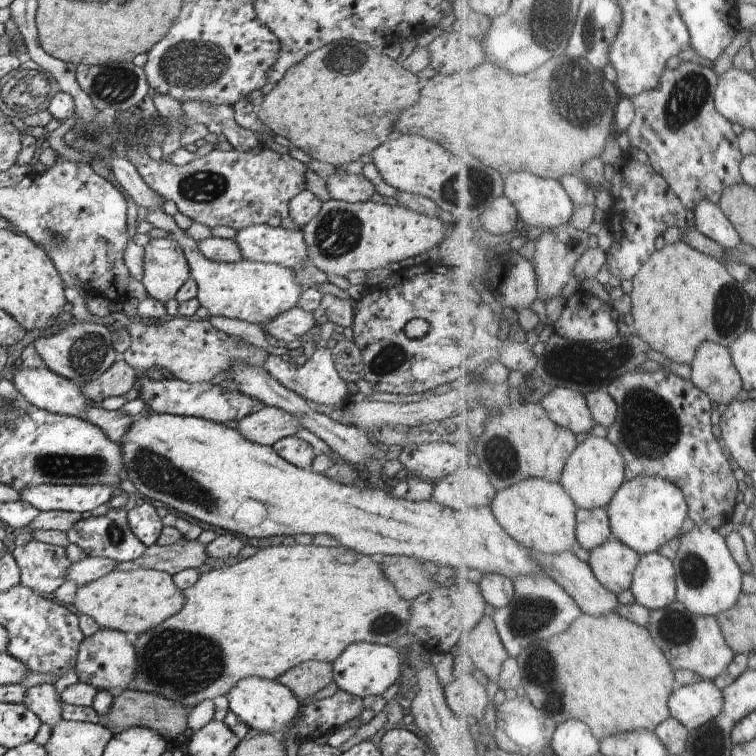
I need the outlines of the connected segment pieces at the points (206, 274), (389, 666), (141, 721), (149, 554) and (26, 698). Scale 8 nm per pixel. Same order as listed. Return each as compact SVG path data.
M162 205L149 209L146 221L154 227L165 230L168 234L167 237L170 237L170 239L180 244L184 257L186 258L186 261L188 261L190 267L190 277L192 277L198 285L198 300L201 302L201 306L208 308L212 317L226 317L229 319L248 321L249 323L258 325L264 329L264 326L273 318L276 318L279 314L297 306L298 299L301 297L304 289L295 281L293 269L274 263L253 261L250 259L232 262L208 260L200 252L198 243L194 238L188 236L179 228L174 218L163 211Z
M366 641L356 642L346 646L332 663L333 681L339 689L362 699L372 694L381 695L391 689L394 683L399 682L403 658L402 650L393 646Z
M128 688L124 689L120 695L113 697L111 709L109 710L109 722L104 726L109 727L114 735L130 727L151 728L170 742L180 736L187 728L186 717L191 709L192 707L184 707L155 694L143 693Z
M180 539L173 545L162 546L158 542L147 546L140 558L117 564L116 571L156 569L174 576L184 569L196 569L206 562L209 554L206 545L192 539Z
M54 684L35 685L25 690L22 703L24 703L42 723L53 727L59 723L62 718L62 700L58 701L56 687Z

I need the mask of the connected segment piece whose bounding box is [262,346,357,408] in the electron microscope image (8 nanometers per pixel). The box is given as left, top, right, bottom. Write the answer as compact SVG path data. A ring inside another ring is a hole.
M326 346L322 347L312 355L309 359L300 359L290 357L281 357L269 355L262 366L268 374L276 379L282 386L305 398L312 405L330 405L333 408L340 407L345 402L354 401L357 397L353 397L346 387L346 379L343 378L333 366L331 350Z

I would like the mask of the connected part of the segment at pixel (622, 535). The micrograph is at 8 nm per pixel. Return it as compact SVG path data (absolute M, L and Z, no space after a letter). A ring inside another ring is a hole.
M652 475L626 481L608 507L615 538L623 540L644 556L682 536L686 518L691 516L691 506L684 489L671 480Z

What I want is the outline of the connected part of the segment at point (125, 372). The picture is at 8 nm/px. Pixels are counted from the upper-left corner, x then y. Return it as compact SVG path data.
M119 357L104 374L80 387L81 391L98 405L108 397L122 397L136 382L134 370L133 366Z

